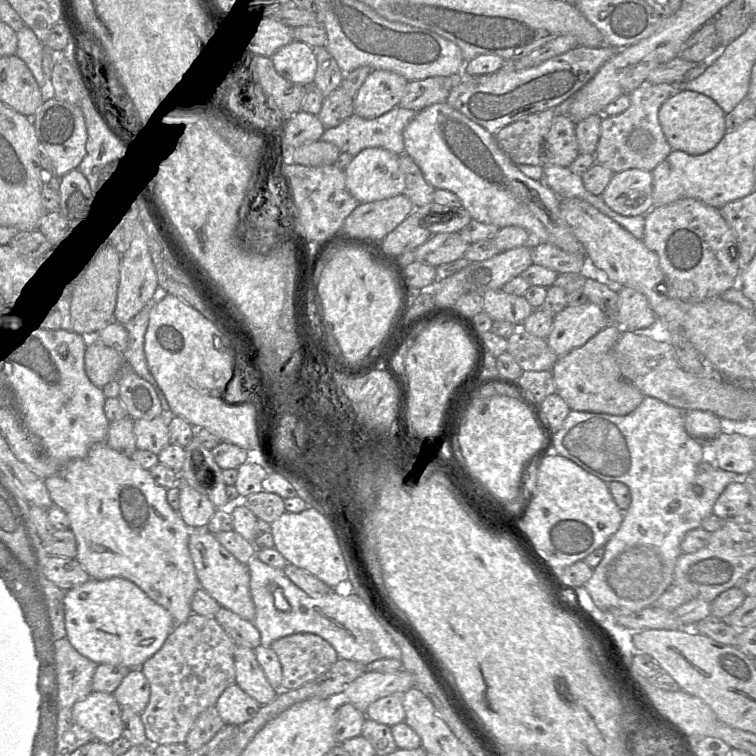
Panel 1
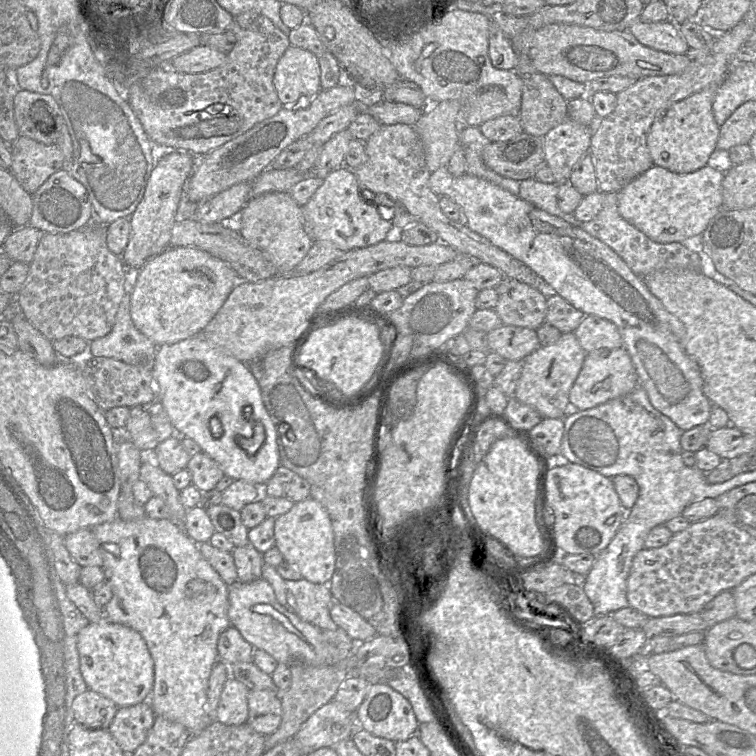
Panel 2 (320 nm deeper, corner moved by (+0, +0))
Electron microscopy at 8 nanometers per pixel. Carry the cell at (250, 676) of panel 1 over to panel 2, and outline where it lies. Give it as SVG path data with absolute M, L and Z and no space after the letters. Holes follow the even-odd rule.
M249 690L247 724L256 732L269 736L280 726L282 705L277 690Z

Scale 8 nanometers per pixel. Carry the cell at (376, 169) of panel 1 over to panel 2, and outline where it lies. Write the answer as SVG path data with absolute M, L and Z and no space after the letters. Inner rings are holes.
M342 166L328 173L323 184L302 206L305 230L314 242L330 241L343 252L371 246L396 234L392 220L385 220L377 206L362 198L354 171Z

